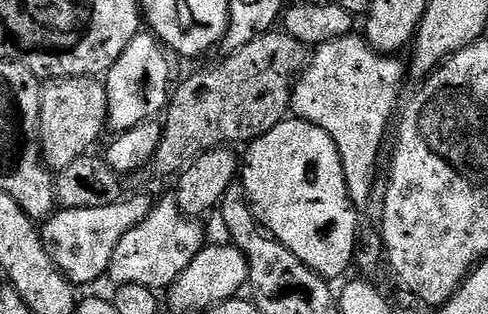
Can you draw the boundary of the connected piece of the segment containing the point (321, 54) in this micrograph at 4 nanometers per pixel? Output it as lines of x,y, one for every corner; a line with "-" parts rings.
351,34
317,47
292,89
291,115
330,134
342,157
348,197
357,206
372,196
376,159
404,88
404,72
406,76
405,61
403,64
395,55
375,52
363,35

